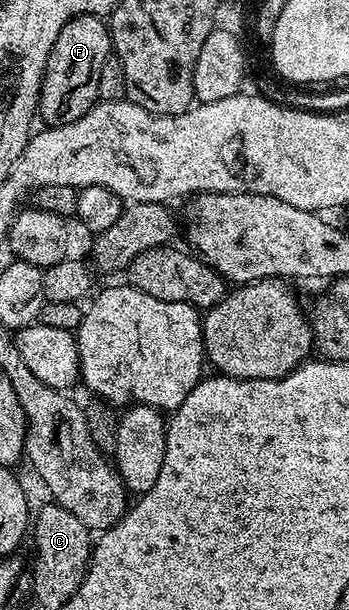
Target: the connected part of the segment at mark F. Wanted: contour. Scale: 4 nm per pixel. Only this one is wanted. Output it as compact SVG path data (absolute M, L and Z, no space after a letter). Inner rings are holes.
M77 16L60 30L60 38L48 54L48 62L42 79L42 89L38 95L37 115L43 125L59 128L76 118L84 118L88 110L98 100L100 70L112 54L110 30L101 16Z

